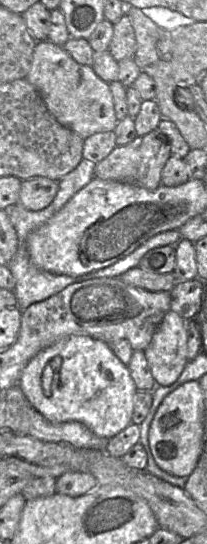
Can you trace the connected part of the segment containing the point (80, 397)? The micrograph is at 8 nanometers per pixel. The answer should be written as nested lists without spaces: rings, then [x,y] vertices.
[[[84,335],[61,338],[28,362],[20,375],[18,385],[31,405],[52,424],[77,421],[98,437],[111,439],[132,423],[134,396],[138,390],[128,366],[101,340]]]

